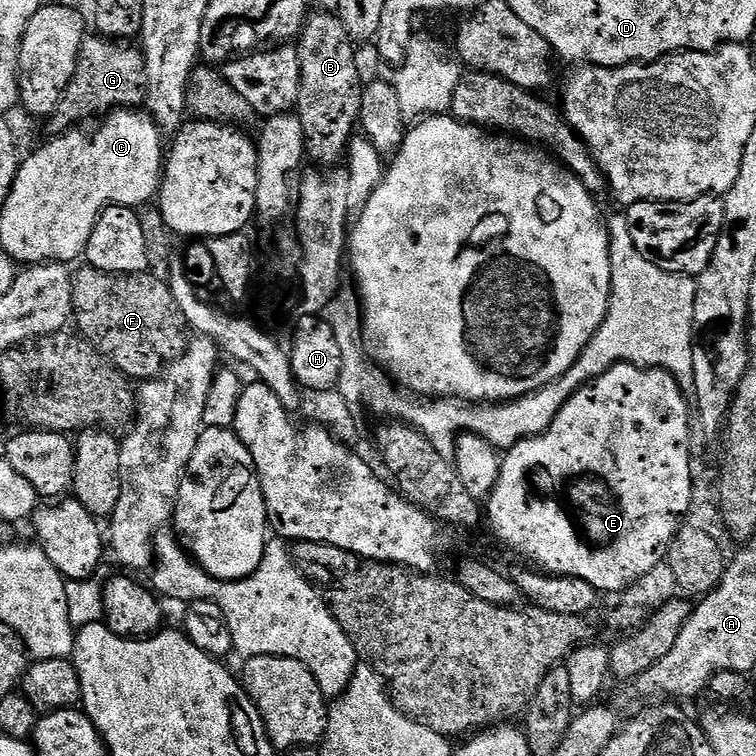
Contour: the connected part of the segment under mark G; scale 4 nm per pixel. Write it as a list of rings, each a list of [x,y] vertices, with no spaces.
[[[111,38],[89,39],[85,45],[84,63],[77,69],[77,75],[68,86],[63,103],[51,117],[50,123],[63,134],[87,116],[99,117],[113,110],[136,110],[147,101],[153,91],[147,73],[145,53],[131,48],[128,42],[117,42]]]

